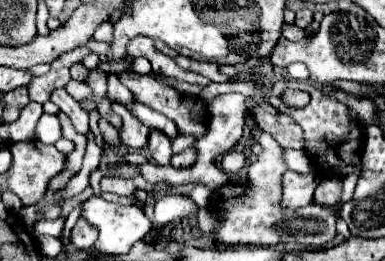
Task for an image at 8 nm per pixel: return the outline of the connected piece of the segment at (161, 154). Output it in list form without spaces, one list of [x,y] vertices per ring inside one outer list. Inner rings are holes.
[[[153,131],[147,141],[147,149],[149,149],[151,157],[157,161],[157,165],[169,165],[171,141],[169,141],[169,137],[165,137],[165,133]]]

